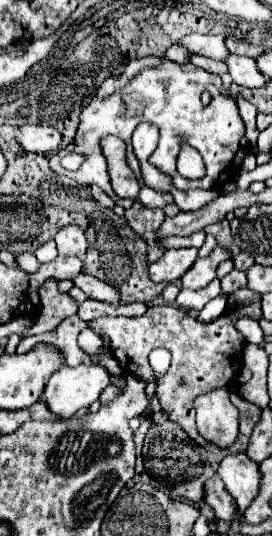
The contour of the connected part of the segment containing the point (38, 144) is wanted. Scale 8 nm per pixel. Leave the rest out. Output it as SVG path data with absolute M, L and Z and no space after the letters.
M23 125L19 145L25 151L33 153L55 153L61 149L63 135L55 127L43 127L43 125Z

